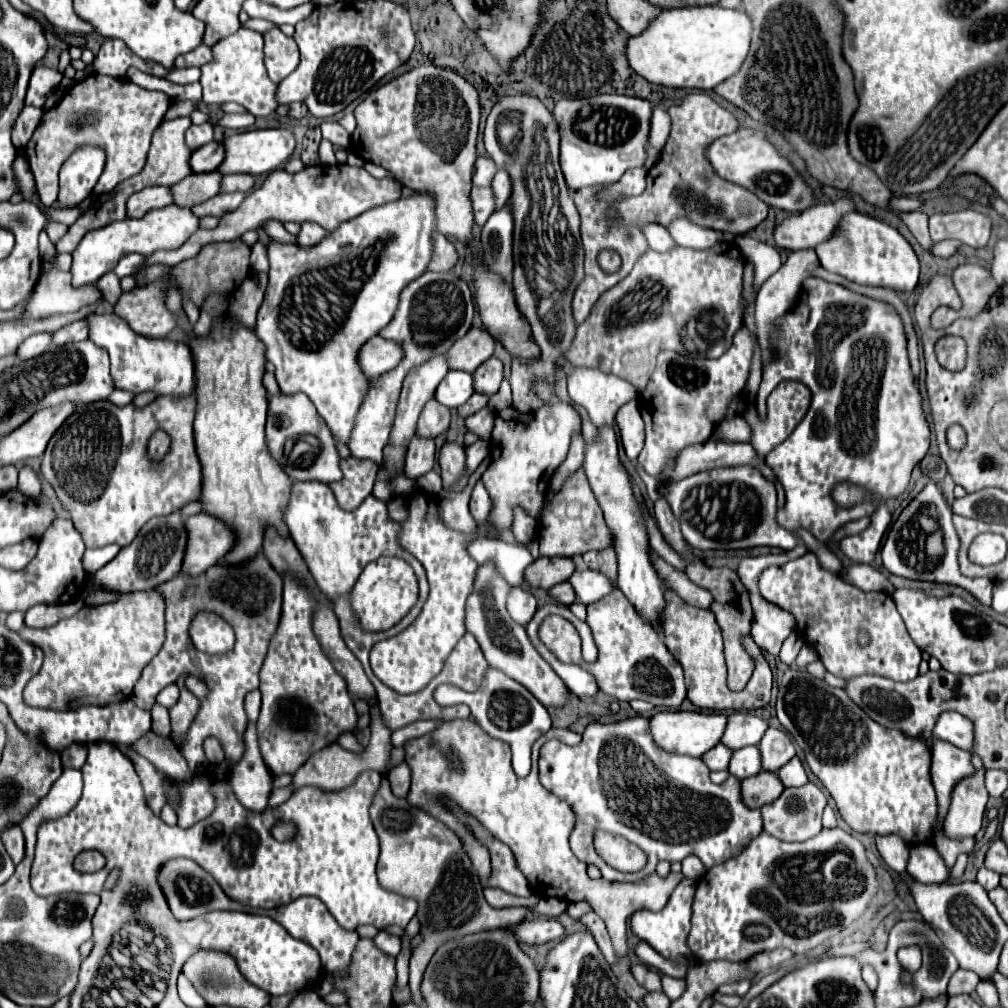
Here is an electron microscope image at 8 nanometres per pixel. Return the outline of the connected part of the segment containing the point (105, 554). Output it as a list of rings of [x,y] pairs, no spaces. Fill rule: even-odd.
[[[109,544],[103,548],[87,548],[85,556],[83,556],[83,568],[87,574],[95,574],[101,566],[105,566],[107,562],[111,562],[119,552],[117,544]]]

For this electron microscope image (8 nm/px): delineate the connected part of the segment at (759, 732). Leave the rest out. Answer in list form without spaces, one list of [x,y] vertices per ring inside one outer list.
[[[733,712],[733,714],[729,714],[727,730],[725,730],[721,742],[725,746],[729,746],[731,750],[759,744],[761,736],[765,734],[765,728],[769,728],[769,726],[763,718],[749,714],[749,712]]]

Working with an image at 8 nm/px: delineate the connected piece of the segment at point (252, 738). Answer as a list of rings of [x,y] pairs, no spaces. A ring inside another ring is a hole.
[[[249,724],[245,730],[245,754],[239,764],[231,768],[227,782],[233,788],[235,798],[247,810],[261,812],[265,810],[271,792],[271,780],[273,776],[259,754],[255,724]]]

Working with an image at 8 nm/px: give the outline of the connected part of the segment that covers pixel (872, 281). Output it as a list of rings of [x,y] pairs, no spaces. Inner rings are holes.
[[[847,214],[835,236],[815,248],[825,270],[845,276],[851,282],[867,286],[893,288],[897,292],[911,292],[919,282],[919,260],[911,244],[889,224],[867,214]]]

